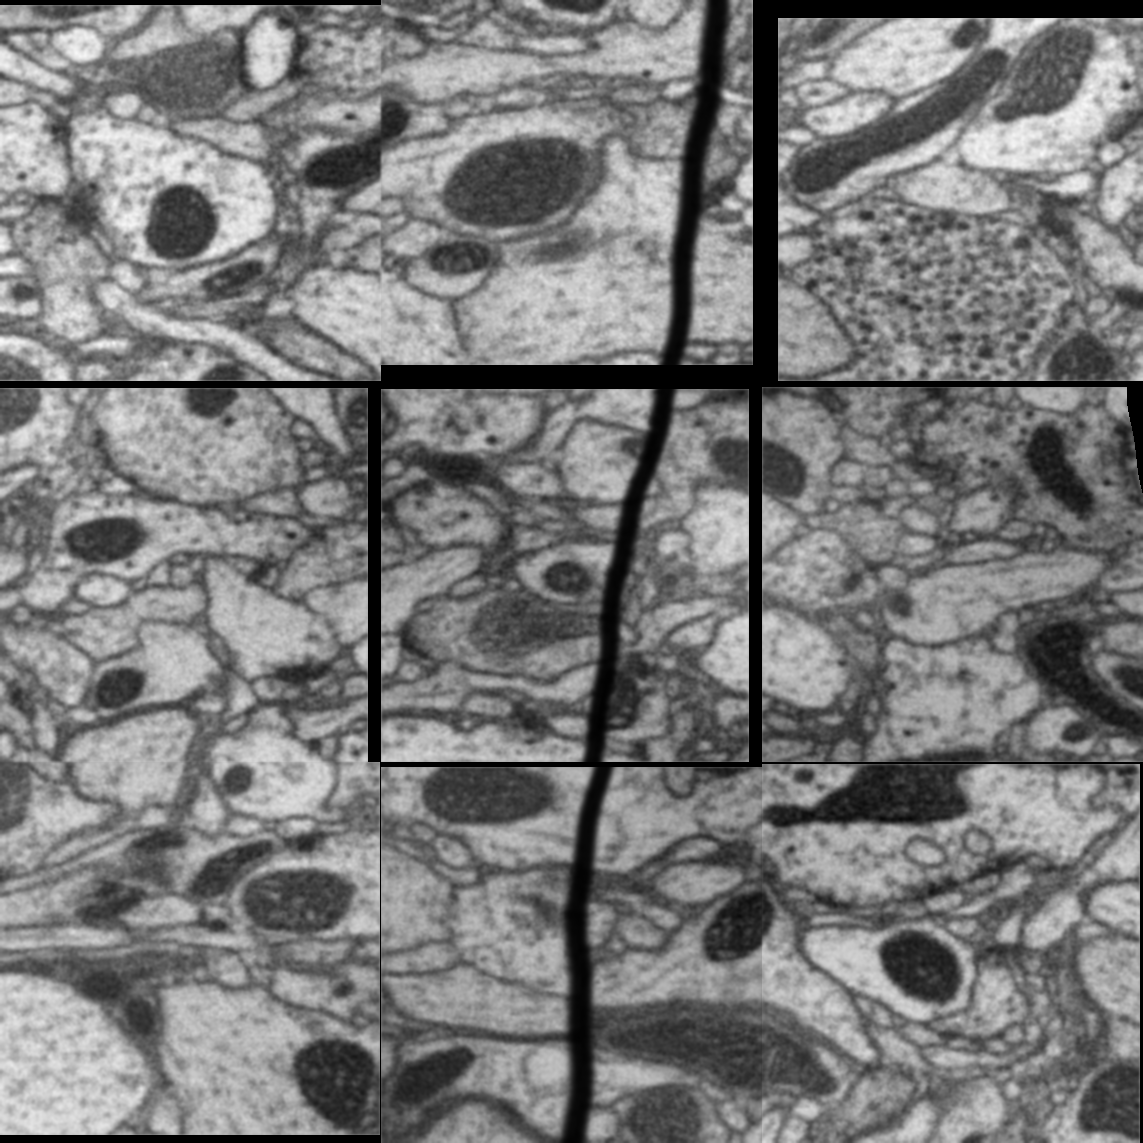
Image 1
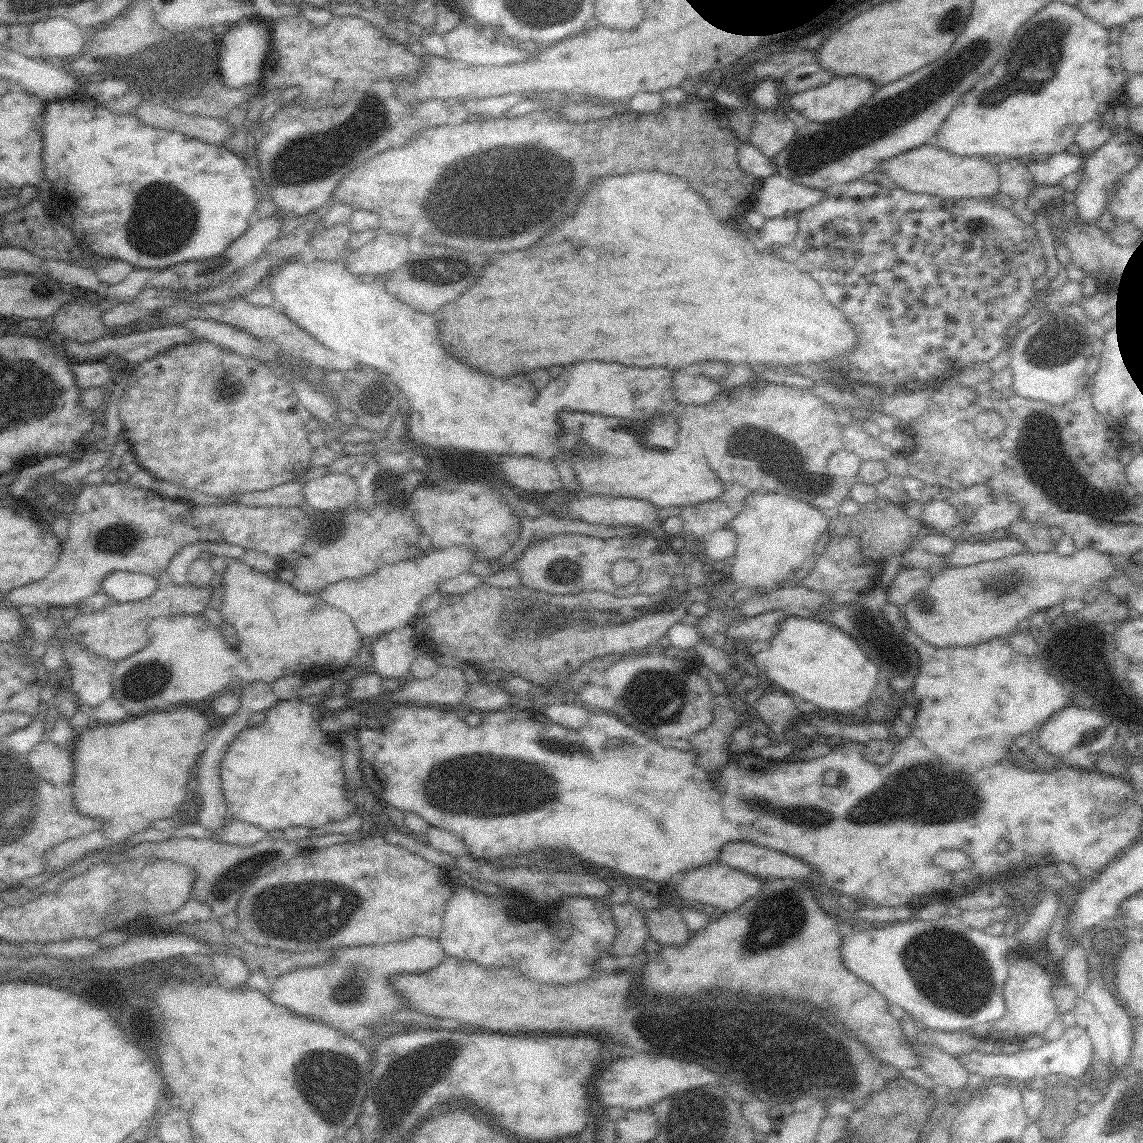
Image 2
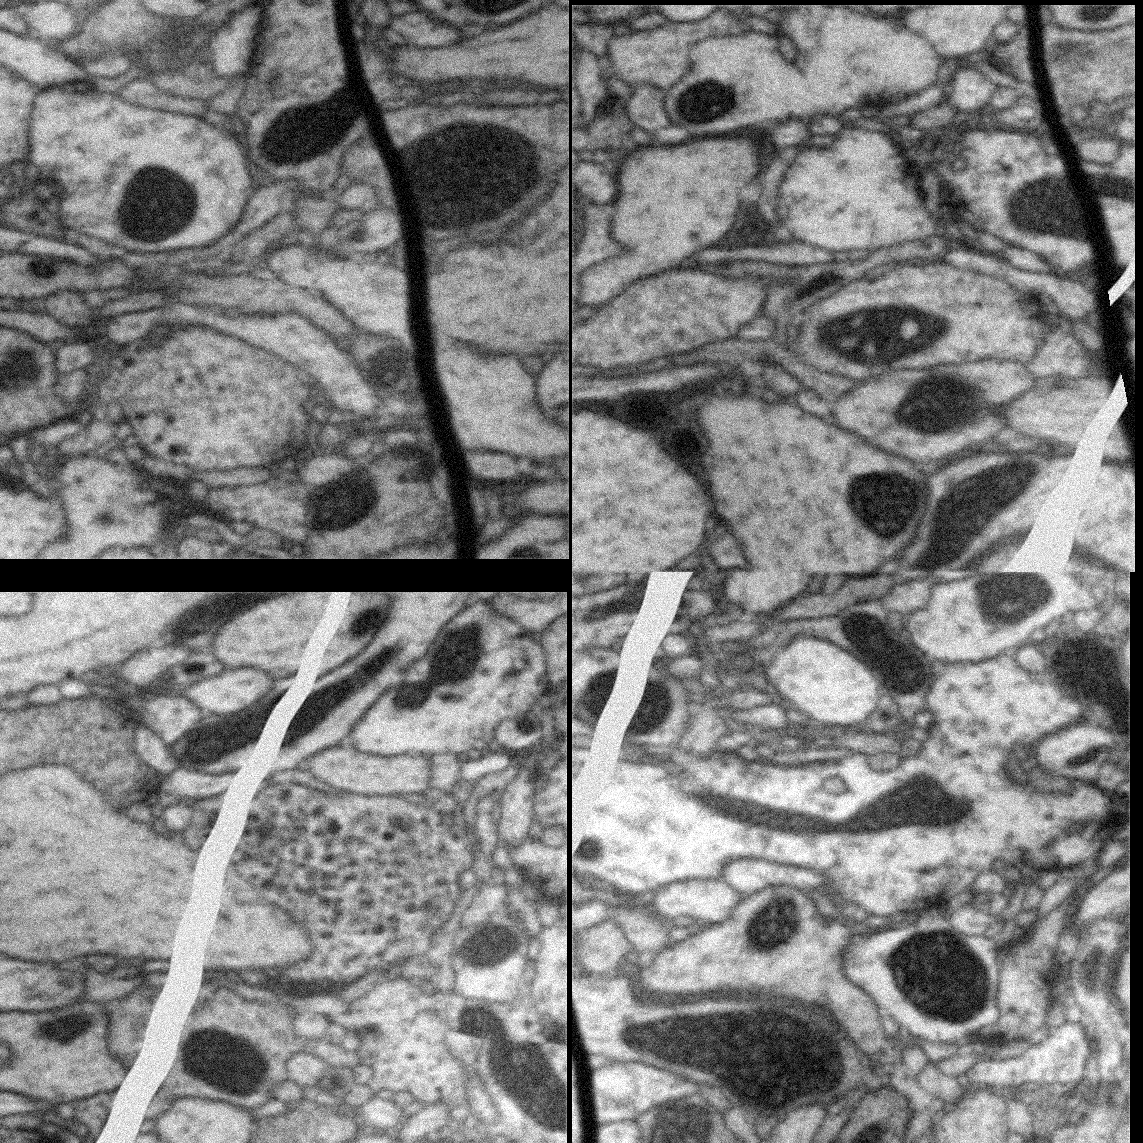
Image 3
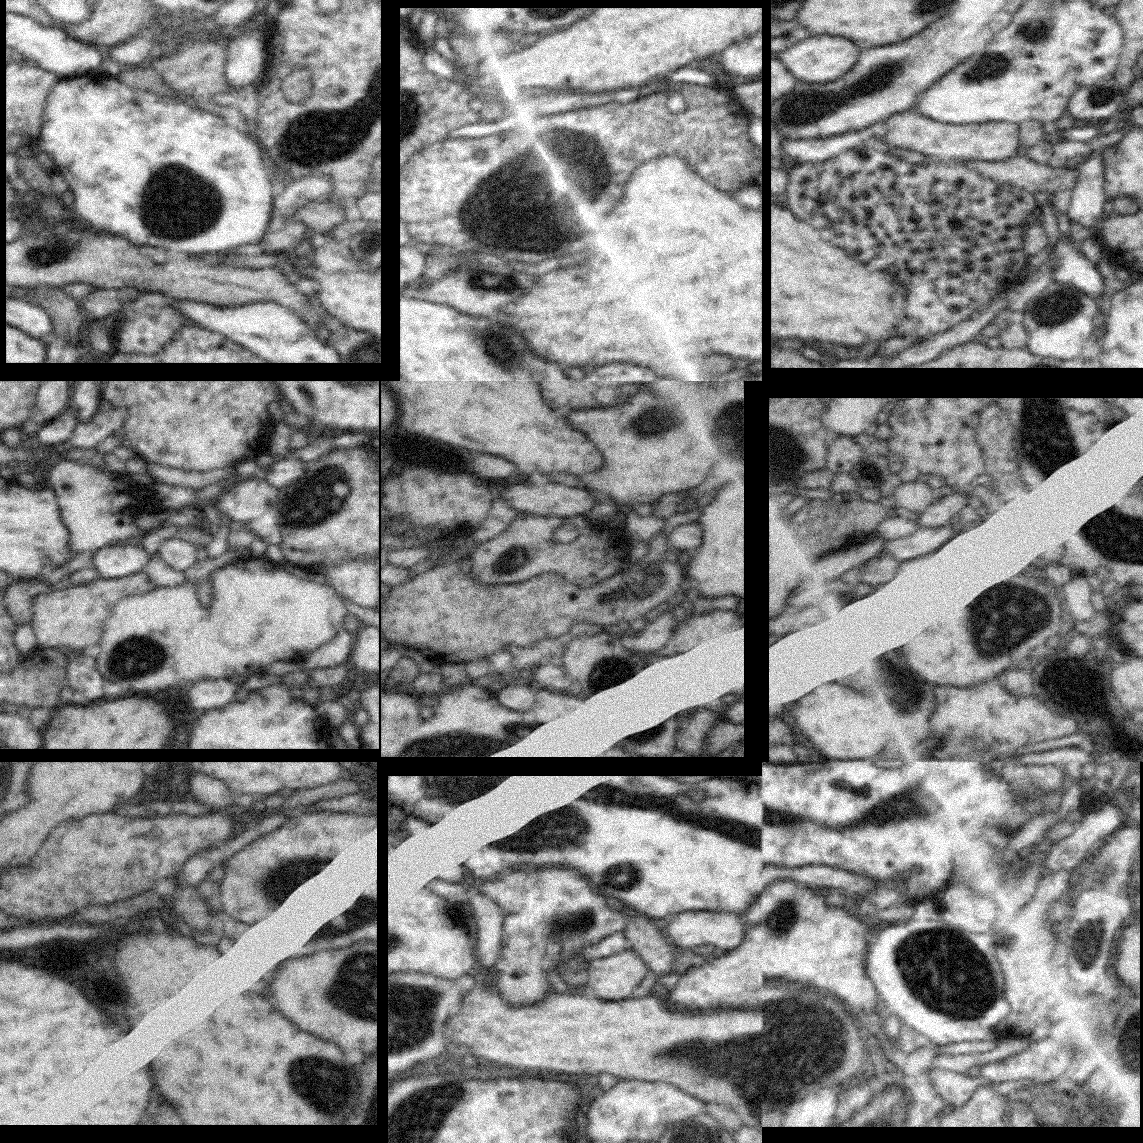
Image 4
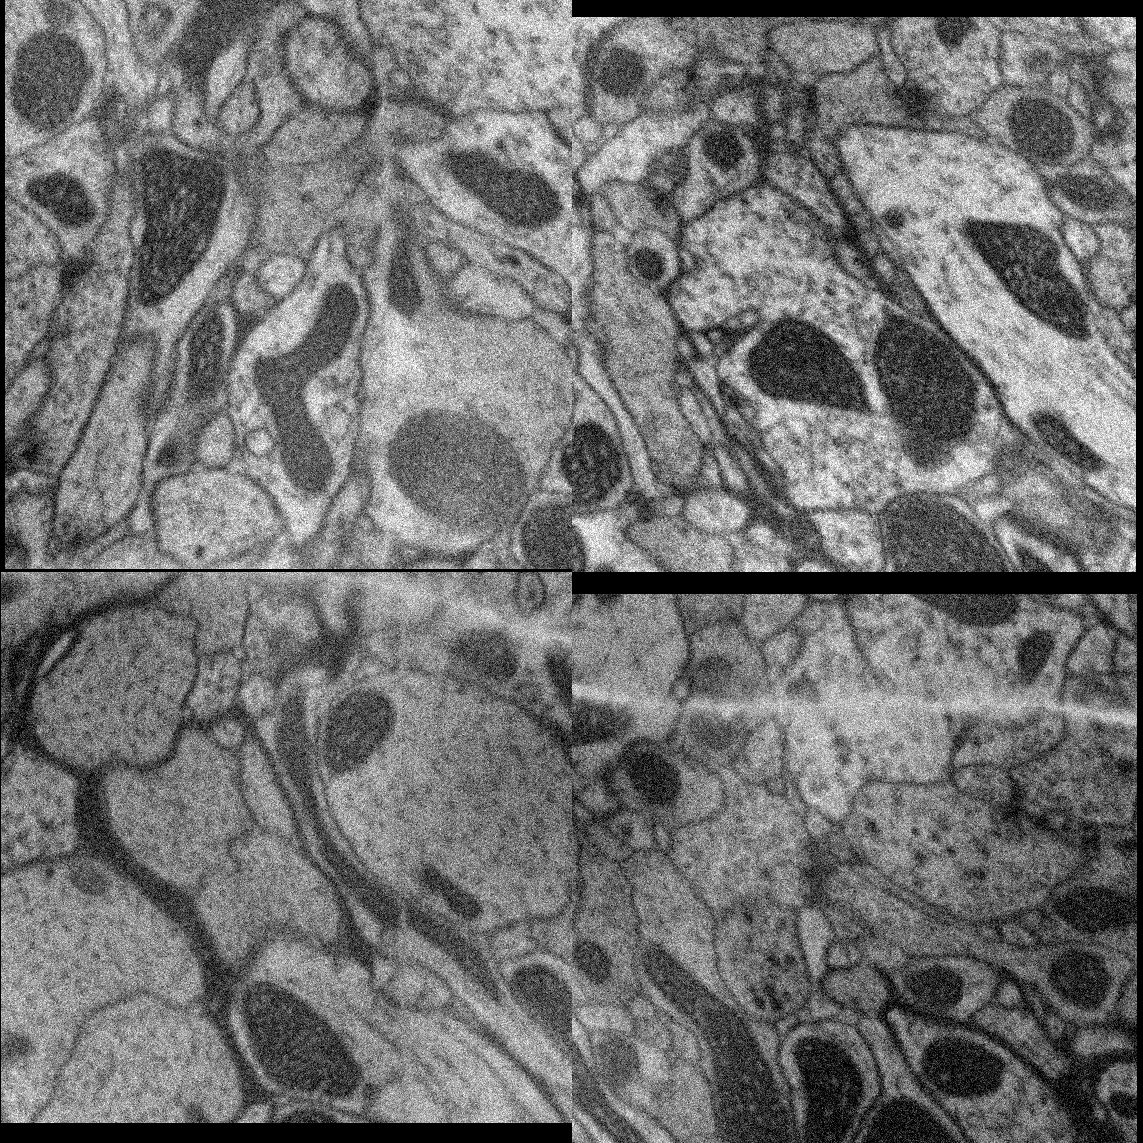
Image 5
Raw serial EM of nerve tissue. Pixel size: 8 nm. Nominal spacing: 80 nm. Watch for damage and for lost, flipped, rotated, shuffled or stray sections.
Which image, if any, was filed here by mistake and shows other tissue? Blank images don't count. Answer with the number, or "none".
5

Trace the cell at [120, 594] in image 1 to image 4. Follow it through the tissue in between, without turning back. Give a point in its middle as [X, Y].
[113, 562]

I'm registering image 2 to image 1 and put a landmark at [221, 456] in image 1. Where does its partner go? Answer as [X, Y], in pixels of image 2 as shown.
[239, 452]

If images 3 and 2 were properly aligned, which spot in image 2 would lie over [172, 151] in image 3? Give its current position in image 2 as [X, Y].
[178, 171]

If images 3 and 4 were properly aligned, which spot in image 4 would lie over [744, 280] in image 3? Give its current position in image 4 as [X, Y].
[168, 830]

